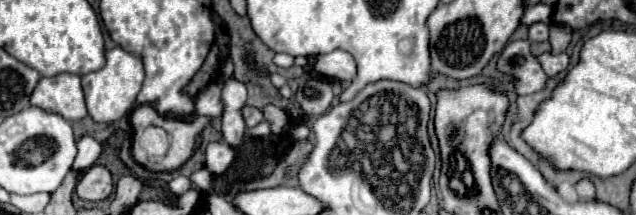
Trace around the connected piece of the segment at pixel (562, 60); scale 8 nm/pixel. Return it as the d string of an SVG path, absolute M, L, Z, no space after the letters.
M542 53L542 55L538 55L538 61L540 61L540 65L548 77L554 77L554 75L568 69L568 55L566 53L560 53L560 55Z

